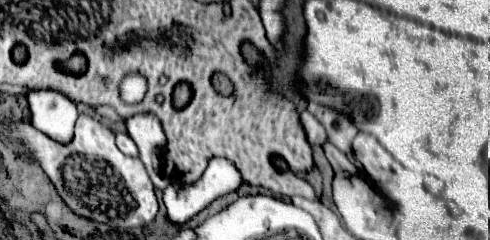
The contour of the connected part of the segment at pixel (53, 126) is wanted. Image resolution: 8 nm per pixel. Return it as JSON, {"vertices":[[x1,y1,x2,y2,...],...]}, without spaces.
{"vertices":[[32,90,28,94,32,126,58,142,70,142,78,120,76,104,58,90]]}

